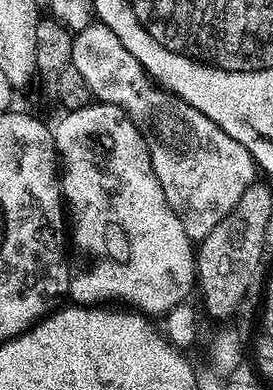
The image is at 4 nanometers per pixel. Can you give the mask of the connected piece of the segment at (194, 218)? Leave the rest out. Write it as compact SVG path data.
M92 23L74 34L70 64L81 71L81 76L85 78L85 83L89 83L89 91L96 102L116 105L137 126L147 144L153 171L161 183L161 191L165 191L165 199L181 219L192 242L202 241L205 235L209 235L209 231L213 231L213 227L217 227L217 223L221 223L221 219L225 219L225 215L229 215L229 211L233 211L233 207L237 207L237 199L245 195L245 187L249 187L257 179L257 166L251 158L251 152L241 147L237 139L225 135L225 131L221 131L221 127L217 127L217 123L213 123L209 115L197 111L197 107L185 103L185 99L181 99L176 93L156 84L151 74L124 47L121 39L113 35L108 25Z

